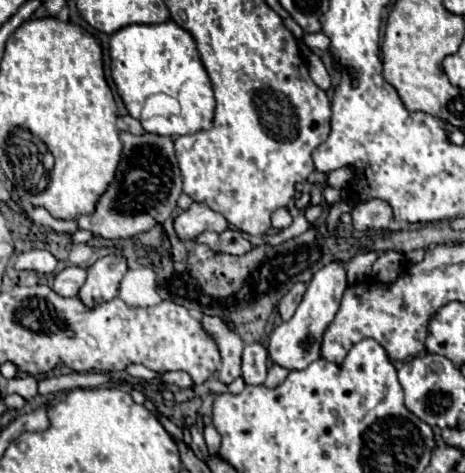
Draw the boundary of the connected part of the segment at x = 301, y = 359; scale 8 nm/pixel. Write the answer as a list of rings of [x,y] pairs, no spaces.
[[[332,260],[328,266],[320,268],[312,276],[294,316],[288,322],[282,322],[278,328],[274,328],[268,344],[268,354],[278,354],[278,364],[288,370],[304,370],[308,364],[316,362],[320,358],[324,330],[336,316],[336,310],[340,308],[340,298],[346,288],[348,288],[346,268],[340,260]]]

